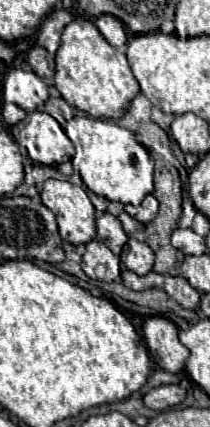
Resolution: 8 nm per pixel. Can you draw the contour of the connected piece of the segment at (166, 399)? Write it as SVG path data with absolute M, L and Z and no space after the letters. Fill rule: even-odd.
M168 384L168 386L158 386L158 388L150 388L144 392L142 400L148 408L152 410L166 410L170 406L180 404L186 398L186 390L182 386L176 384Z

